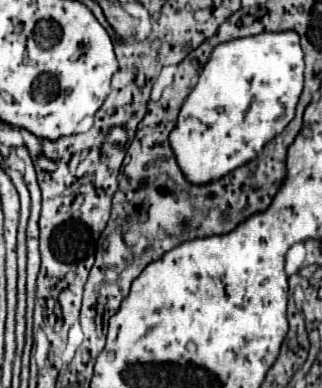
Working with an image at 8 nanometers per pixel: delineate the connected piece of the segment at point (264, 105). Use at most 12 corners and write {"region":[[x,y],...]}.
{"region":[[293,31],[219,43],[169,135],[187,181],[255,159],[293,119]]}

